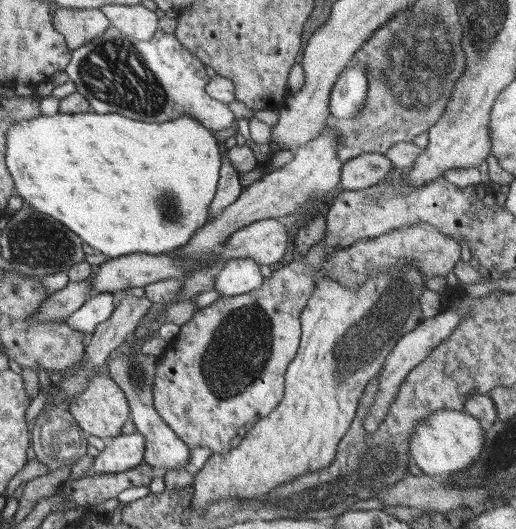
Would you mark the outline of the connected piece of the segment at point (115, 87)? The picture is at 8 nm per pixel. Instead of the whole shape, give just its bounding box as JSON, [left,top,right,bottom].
[65,26,237,131]

